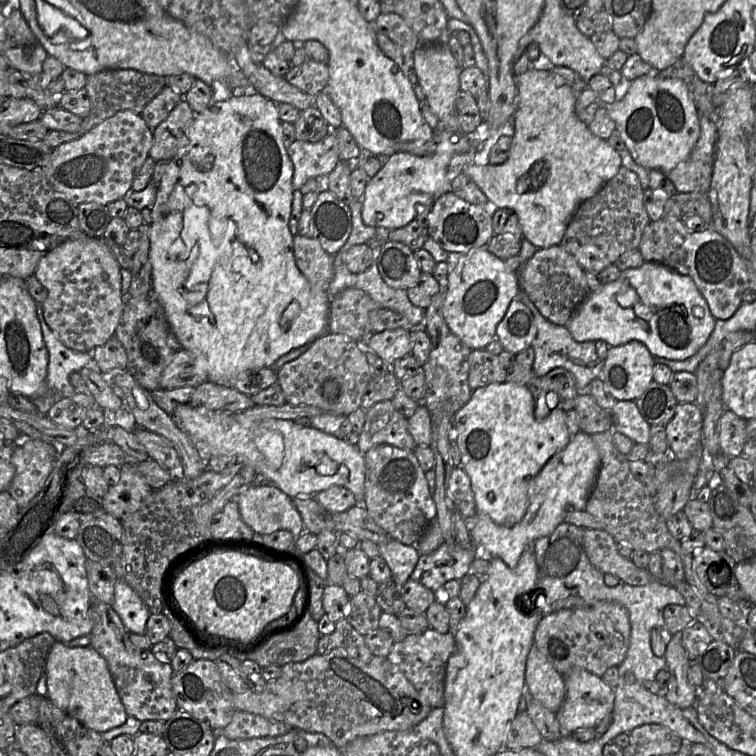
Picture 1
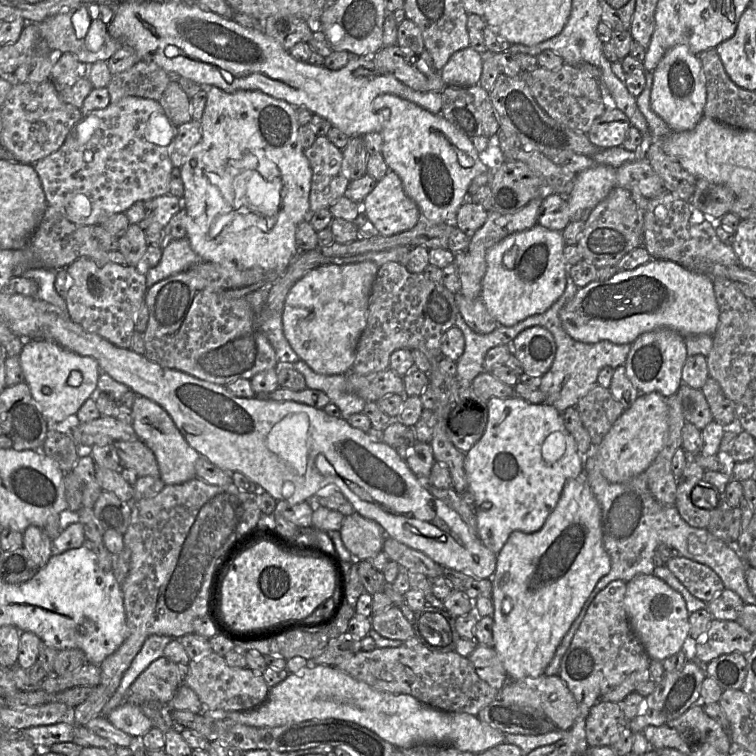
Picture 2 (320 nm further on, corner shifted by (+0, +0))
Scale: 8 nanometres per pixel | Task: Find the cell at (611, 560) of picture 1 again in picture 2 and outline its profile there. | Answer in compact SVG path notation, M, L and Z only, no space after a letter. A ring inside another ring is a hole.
M680 556L665 563L676 578L696 598L709 603L724 589L720 577L708 566Z

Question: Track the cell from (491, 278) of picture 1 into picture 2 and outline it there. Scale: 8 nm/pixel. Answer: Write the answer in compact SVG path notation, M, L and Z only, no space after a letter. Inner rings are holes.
M539 224L513 233L489 249L481 299L499 325L513 326L532 315L542 314L561 297L567 283L563 249L561 232Z

